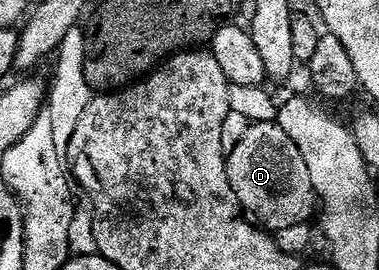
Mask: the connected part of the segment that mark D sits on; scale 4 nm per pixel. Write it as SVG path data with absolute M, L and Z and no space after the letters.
M276 120L250 124L239 147L235 147L235 151L228 154L225 166L229 182L242 209L260 228L276 235L287 227L304 225L314 220L312 217L313 213L315 217L318 200L311 183L311 175L307 175L307 167L303 163L303 155L299 155L299 147L295 147L291 135L287 135L287 131L283 131L283 127L277 124Z

